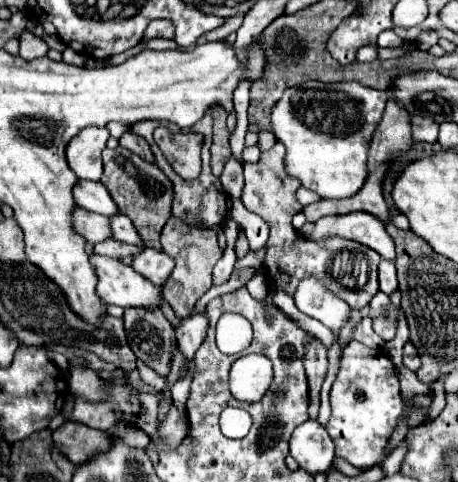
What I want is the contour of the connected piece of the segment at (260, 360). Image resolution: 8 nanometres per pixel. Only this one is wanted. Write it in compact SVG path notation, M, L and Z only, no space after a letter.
M262 354L240 356L230 370L230 392L236 400L258 402L272 382L272 364Z

